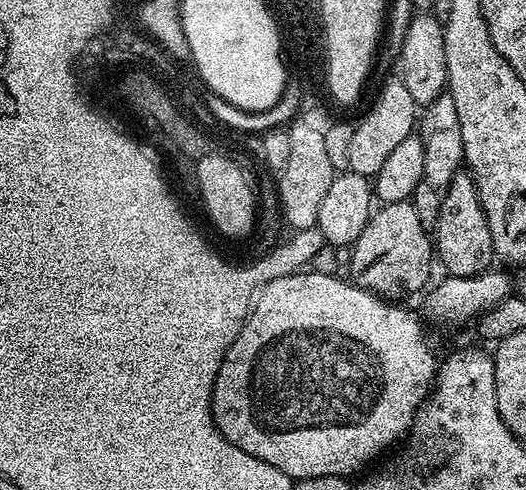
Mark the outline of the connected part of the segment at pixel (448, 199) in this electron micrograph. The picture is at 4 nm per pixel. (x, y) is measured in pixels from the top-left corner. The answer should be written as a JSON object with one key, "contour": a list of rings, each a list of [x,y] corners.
{"contour":[[[467,171],[457,173],[443,191],[435,230],[435,257],[445,264],[444,272],[454,277],[479,277],[494,264],[491,227],[487,227],[487,215],[479,203],[473,177]]]}

